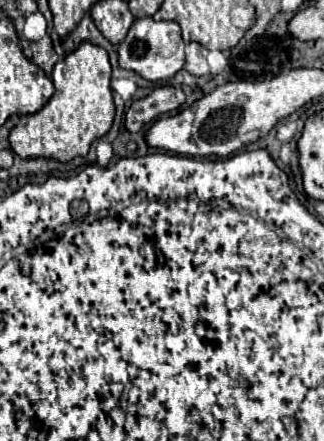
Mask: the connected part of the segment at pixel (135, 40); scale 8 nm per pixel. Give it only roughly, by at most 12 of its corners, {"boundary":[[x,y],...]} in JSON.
{"boundary":[[135,20],[119,66],[149,82],[185,64],[177,22]]}

